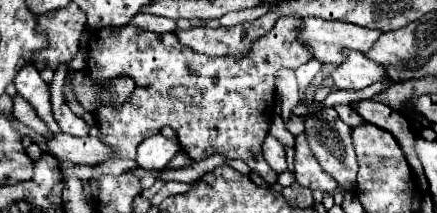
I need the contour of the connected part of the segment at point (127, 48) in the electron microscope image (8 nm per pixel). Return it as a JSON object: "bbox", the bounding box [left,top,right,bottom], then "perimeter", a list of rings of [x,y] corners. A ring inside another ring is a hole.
{"bbox":[86,17,312,185],"perimeter":[[[280,17],[274,29],[266,37],[260,37],[250,53],[242,53],[242,57],[206,57],[194,53],[182,47],[174,33],[154,33],[132,25],[98,29],[90,37],[86,71],[100,89],[100,107],[94,111],[100,141],[114,149],[112,157],[134,159],[136,147],[148,135],[170,125],[182,149],[194,161],[222,153],[230,159],[242,159],[268,185],[276,183],[278,173],[266,165],[260,147],[274,117],[276,73],[280,69],[298,69],[312,59],[310,49],[296,41],[294,31],[298,25],[298,17]],[[118,77],[132,77],[136,81],[136,89],[120,107],[112,103],[112,93],[108,91],[110,81]]]}

